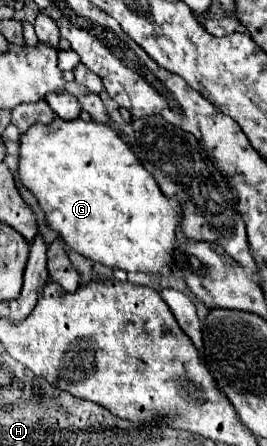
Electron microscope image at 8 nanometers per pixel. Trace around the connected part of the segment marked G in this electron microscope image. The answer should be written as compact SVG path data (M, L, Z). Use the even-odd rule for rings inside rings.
M54 118L50 126L44 126L44 124L36 124L34 128L30 128L30 132L26 132L22 138L20 138L20 180L24 182L24 186L28 186L34 196L38 198L40 202L40 208L44 210L46 214L46 220L48 224L60 232L60 238L68 244L70 250L94 260L94 262L100 262L108 268L120 268L124 272L146 272L146 274L158 274L158 276L170 276L172 274L172 266L174 266L174 250L176 250L176 244L178 244L178 238L176 238L176 232L180 230L180 222L182 222L182 208L178 208L180 204L176 200L170 200L162 194L160 186L156 184L154 176L140 164L140 160L136 158L136 154L132 152L132 148L108 126L108 124L100 124L100 122L84 122L84 120L74 120L74 122L68 122L68 120L62 120L62 118Z

